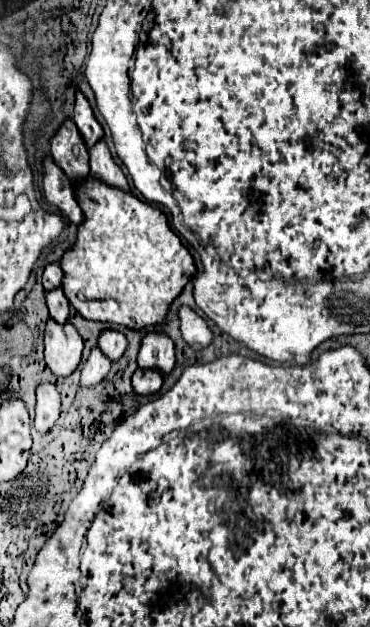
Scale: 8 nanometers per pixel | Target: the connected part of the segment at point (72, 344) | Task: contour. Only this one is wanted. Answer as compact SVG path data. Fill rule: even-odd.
M53 318L45 326L45 362L55 376L69 376L81 362L83 338L71 322L57 324Z

